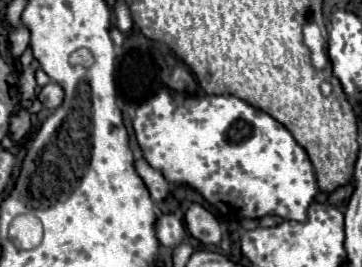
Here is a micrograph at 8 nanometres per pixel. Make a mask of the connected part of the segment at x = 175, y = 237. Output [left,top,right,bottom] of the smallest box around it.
[157,213,185,249]

